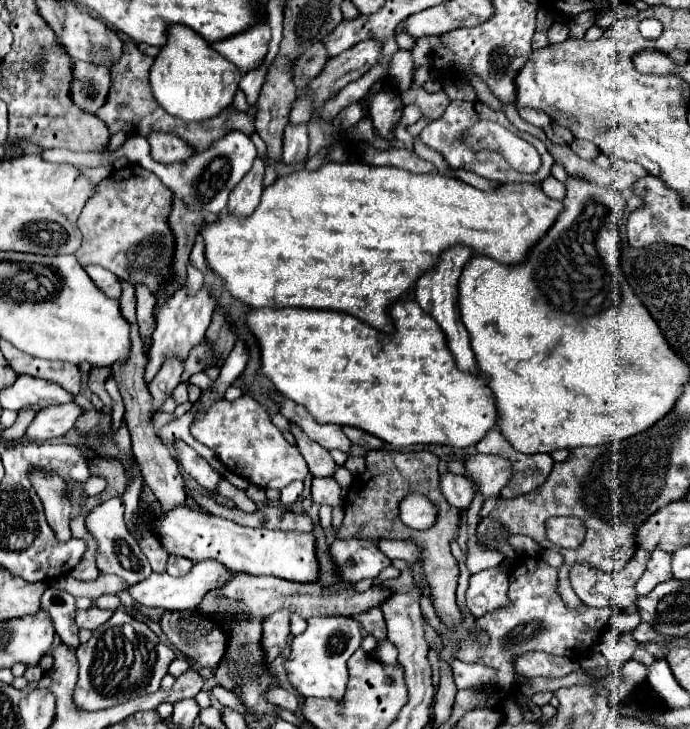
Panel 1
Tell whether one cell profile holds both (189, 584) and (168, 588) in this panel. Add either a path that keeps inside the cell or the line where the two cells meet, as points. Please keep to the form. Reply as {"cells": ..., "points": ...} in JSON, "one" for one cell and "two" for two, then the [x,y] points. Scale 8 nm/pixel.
{"cells":"one","points":[[178,587]]}

